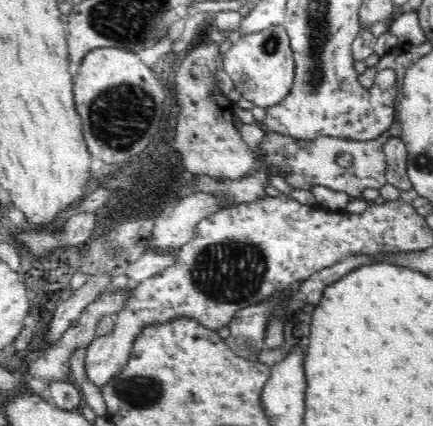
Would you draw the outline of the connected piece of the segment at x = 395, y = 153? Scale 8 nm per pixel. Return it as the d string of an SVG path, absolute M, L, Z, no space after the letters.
M391 137L383 145L386 154L386 179L388 183L397 187L398 190L407 190L411 185L410 178L406 171L408 154L406 144L400 138Z

